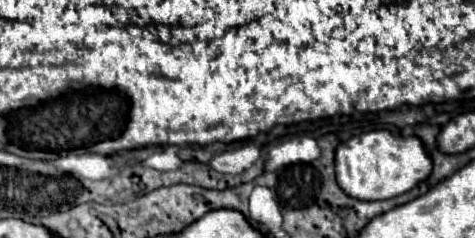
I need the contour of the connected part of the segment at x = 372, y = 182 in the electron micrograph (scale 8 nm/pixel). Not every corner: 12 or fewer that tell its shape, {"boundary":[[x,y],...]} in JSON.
{"boundary":[[353,136],[335,152],[337,182],[389,200],[427,180],[419,136]]}

